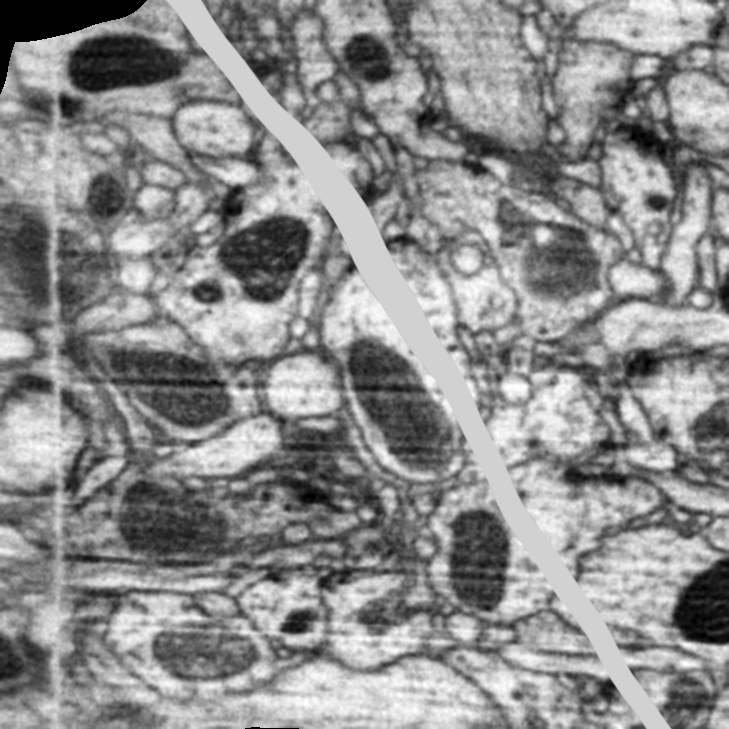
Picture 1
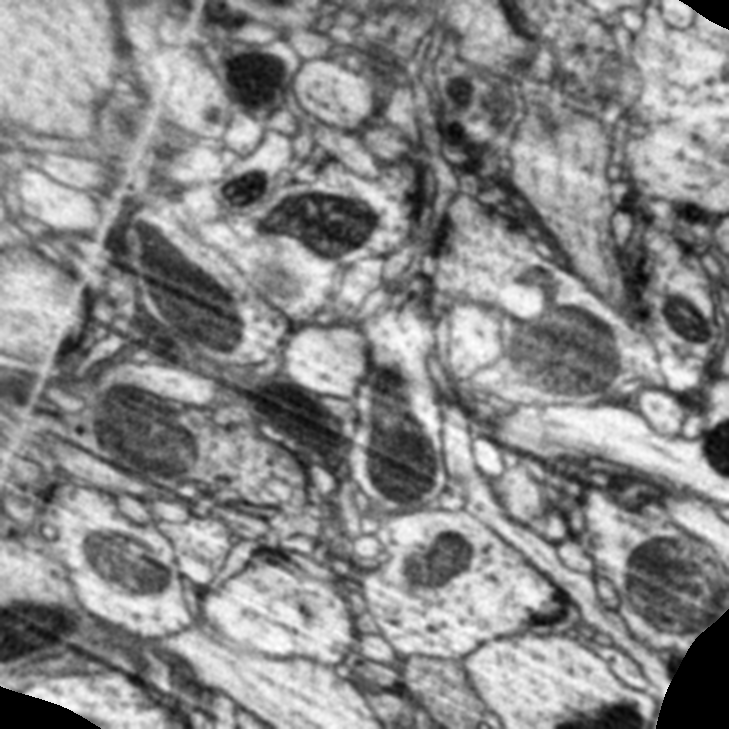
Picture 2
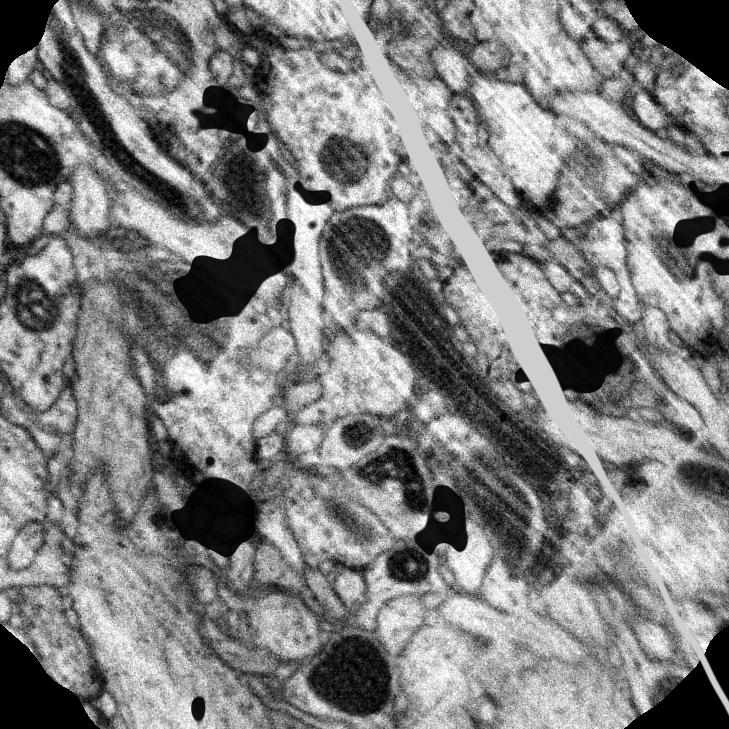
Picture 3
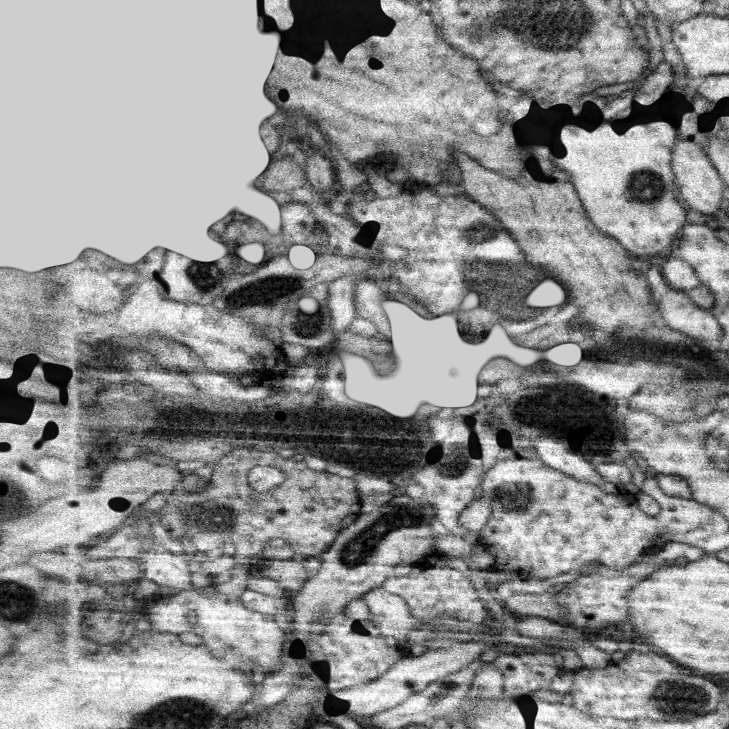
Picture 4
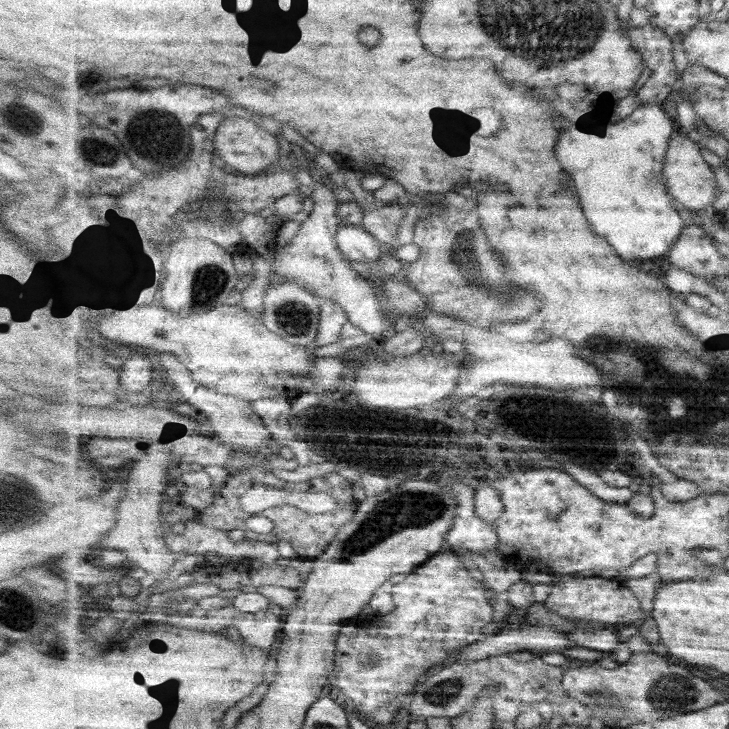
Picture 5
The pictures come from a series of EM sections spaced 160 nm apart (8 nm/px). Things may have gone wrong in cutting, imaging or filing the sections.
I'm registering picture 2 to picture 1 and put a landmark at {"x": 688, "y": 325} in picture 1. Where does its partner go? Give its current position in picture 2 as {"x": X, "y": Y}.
{"x": 672, "y": 455}

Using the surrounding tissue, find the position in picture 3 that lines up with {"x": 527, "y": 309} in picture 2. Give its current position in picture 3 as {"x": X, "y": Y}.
{"x": 183, "y": 363}

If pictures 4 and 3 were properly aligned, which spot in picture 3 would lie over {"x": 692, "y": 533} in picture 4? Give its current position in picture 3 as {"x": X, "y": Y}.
{"x": 242, "y": 17}

